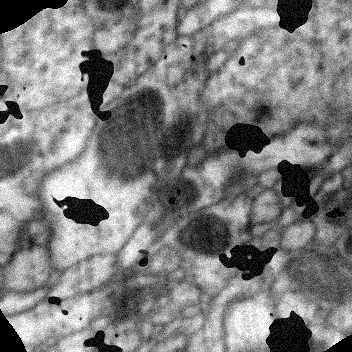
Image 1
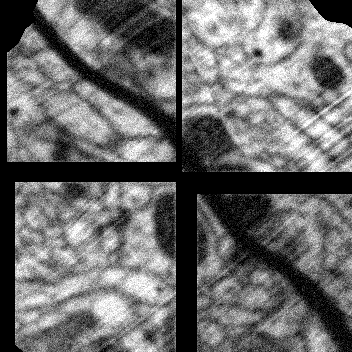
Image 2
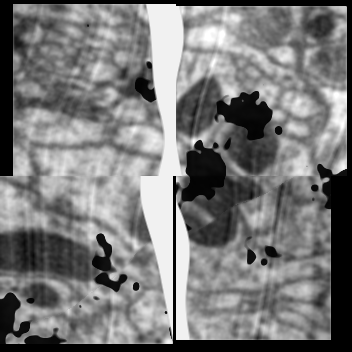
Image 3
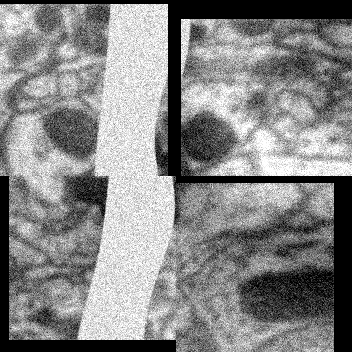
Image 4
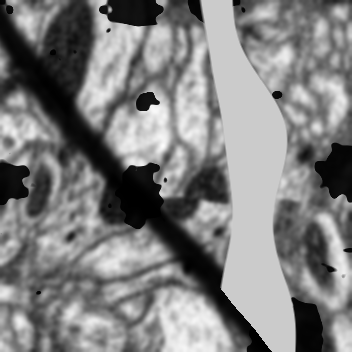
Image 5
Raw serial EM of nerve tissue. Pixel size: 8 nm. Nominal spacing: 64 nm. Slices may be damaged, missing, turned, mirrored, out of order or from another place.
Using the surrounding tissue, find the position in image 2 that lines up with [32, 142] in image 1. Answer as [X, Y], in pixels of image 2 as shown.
[156, 35]

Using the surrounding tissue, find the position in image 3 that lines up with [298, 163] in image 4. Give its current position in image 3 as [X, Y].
[82, 120]

